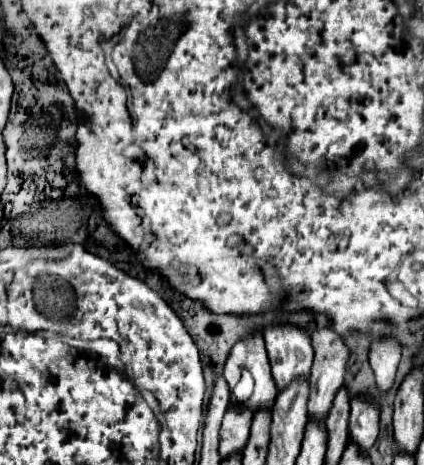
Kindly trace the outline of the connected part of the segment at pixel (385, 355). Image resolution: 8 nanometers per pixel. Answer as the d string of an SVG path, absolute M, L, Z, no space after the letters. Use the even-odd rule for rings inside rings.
M385 337L379 343L373 343L371 353L369 353L369 361L371 361L371 367L375 371L377 387L379 387L381 395L385 395L391 389L399 359L401 359L399 341L395 341L391 337Z

